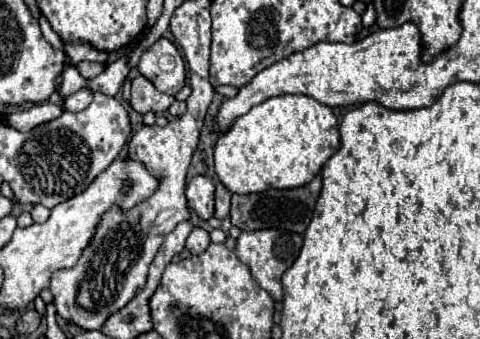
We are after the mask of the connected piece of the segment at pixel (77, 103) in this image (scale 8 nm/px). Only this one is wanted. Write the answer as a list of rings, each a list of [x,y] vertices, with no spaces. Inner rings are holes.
[[[81,88],[79,92],[71,94],[67,100],[65,100],[65,110],[69,112],[79,112],[79,110],[85,110],[93,100],[93,92],[89,88]]]

